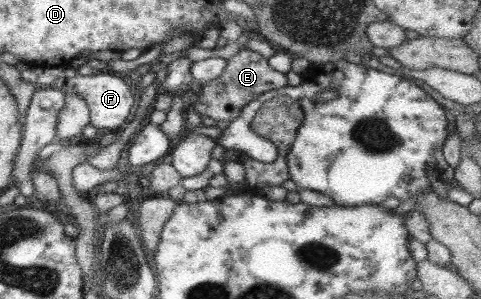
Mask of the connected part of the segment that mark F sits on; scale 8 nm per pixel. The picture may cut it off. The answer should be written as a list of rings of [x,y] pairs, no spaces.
[[[102,71],[94,75],[79,75],[63,79],[65,83],[59,90],[67,93],[76,93],[81,99],[86,101],[91,113],[90,125],[98,129],[120,130],[121,125],[127,121],[131,107],[135,105],[135,95],[123,79],[109,71]]]

